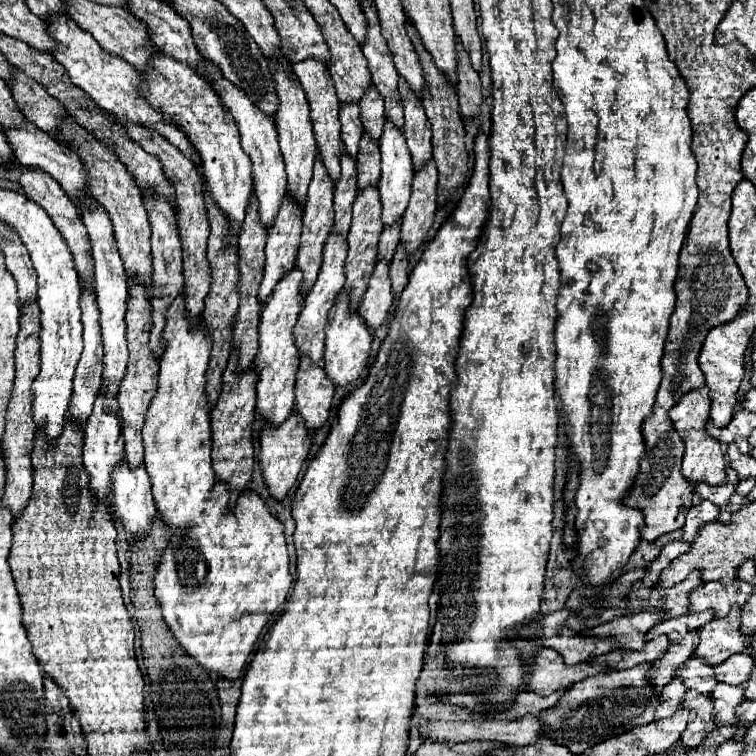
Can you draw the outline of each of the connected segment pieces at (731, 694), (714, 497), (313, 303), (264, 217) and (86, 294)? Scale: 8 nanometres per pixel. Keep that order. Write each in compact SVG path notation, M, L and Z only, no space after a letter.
M718 684L716 690L712 690L710 698L714 698L716 726L732 726L738 722L734 708L744 700L744 688L742 686Z
M726 468L726 482L720 484L720 486L708 486L708 484L696 484L696 494L702 498L702 500L710 500L712 504L716 506L724 506L730 502L730 496L734 494L736 490L736 484L738 484L738 476L732 468Z
M330 234L324 242L324 262L318 274L316 284L312 286L312 290L308 292L308 298L304 302L304 308L300 312L300 318L294 326L294 336L296 336L296 346L300 350L300 354L310 354L312 362L320 362L322 354L324 354L324 326L328 322L328 310L332 308L332 304L336 302L336 296L340 294L342 286L344 286L344 264L346 264L346 254L348 254L348 242L344 236L340 234Z
M206 60L204 66L198 68L198 74L202 74L204 78L208 78L210 88L216 92L216 96L220 98L220 104L224 106L224 110L228 110L236 122L238 128L238 136L240 136L240 144L244 148L244 152L250 156L252 160L252 178L254 178L254 192L258 196L260 202L260 220L266 226L272 226L282 198L286 194L286 172L284 172L284 160L278 148L278 136L276 136L276 128L274 128L274 118L264 114L250 98L248 94L244 94L238 86L234 86L230 80L226 80L220 72L220 68L216 64L210 64Z
M80 280L82 286L82 296L80 296L80 308L82 308L82 326L84 326L84 350L82 350L82 358L78 362L76 374L74 374L74 388L72 388L72 402L70 402L70 418L78 420L80 424L84 424L92 412L92 404L100 392L100 382L102 382L102 370L104 370L104 362L102 362L102 336L100 336L100 310L96 304L96 298L90 290L84 288L84 282Z

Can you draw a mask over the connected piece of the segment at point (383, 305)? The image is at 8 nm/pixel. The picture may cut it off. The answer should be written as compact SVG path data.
M378 260L376 270L370 278L368 290L364 294L364 300L360 302L358 314L366 320L370 330L380 328L386 322L388 308L392 306L392 288L390 288L390 262Z

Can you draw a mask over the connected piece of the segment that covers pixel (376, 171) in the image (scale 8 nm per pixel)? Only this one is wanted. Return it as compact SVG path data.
M364 132L358 146L358 188L366 188L380 180L380 150L378 144Z

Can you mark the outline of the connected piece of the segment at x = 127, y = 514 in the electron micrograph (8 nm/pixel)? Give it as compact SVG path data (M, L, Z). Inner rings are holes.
M124 460L112 476L112 510L122 520L124 530L132 536L148 532L152 518L156 514L156 504L152 502L152 484L144 464L136 470L128 470Z

